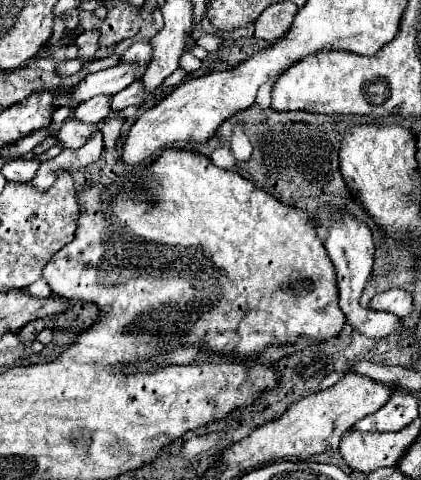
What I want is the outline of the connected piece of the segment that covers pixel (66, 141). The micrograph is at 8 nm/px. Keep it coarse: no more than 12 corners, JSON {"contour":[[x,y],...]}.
{"contour":[[68,119],[58,141],[64,149],[80,149],[94,125]]}

